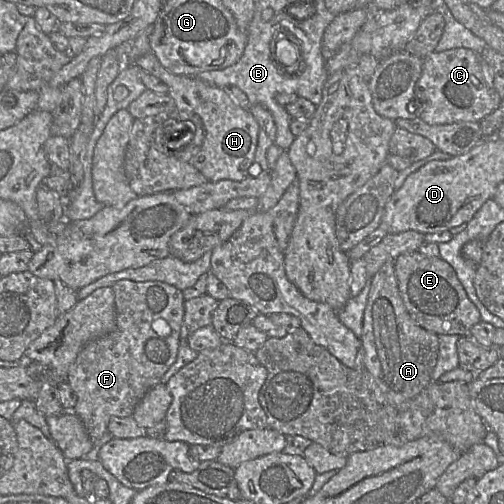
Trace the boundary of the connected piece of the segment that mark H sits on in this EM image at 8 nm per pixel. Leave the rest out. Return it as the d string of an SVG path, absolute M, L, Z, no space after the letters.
M152 52L137 58L134 65L167 85L167 94L173 99L177 111L193 113L202 120L205 128L204 142L190 163L207 181L241 181L248 176L248 169L253 163L257 147L259 126L247 109L241 108L222 87L206 83L196 77L169 72Z

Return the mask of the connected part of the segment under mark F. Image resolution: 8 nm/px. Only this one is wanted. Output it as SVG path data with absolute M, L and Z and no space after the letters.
M128 279L113 284L116 308L116 329L103 337L86 343L68 369L66 382L77 395L73 412L83 422L93 443L108 432L112 417L130 417L135 407L175 362L180 345L184 318L183 293L173 285L160 281L134 282Z

